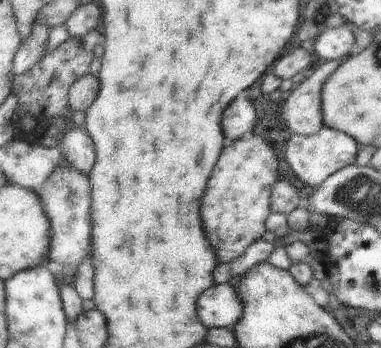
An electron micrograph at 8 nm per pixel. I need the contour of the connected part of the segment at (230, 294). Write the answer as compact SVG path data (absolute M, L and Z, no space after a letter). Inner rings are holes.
M216 284L200 299L199 317L209 328L236 329L245 313L239 289L228 284Z

